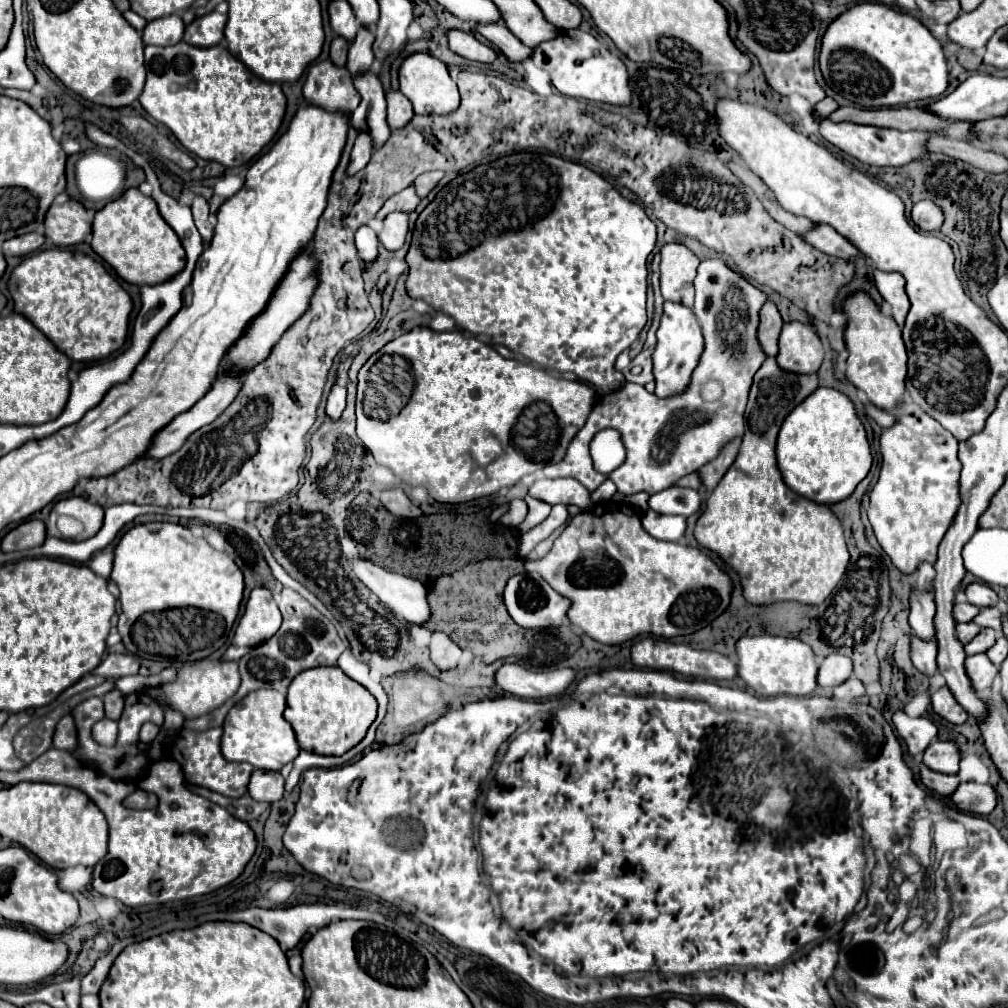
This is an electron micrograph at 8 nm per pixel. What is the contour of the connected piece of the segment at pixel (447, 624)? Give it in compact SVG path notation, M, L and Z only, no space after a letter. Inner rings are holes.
M511 557L483 559L469 563L461 571L455 571L451 575L441 575L427 597L431 605L431 619L425 623L425 629L447 633L453 643L481 657L483 663L515 657L519 659L519 663L533 671L545 671L561 665L565 661L565 641L561 639L561 633L557 633L555 629L527 631L523 627L515 627L515 623L511 623L511 617L507 615L501 595L507 579L521 571L525 571L523 561L519 557Z

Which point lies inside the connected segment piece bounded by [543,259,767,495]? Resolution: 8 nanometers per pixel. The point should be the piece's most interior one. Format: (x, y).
(665, 439)

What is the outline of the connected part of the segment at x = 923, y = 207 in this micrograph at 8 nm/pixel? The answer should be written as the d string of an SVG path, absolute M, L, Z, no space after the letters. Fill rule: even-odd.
M925 199L913 205L911 219L921 231L937 231L943 223L943 211L933 201Z

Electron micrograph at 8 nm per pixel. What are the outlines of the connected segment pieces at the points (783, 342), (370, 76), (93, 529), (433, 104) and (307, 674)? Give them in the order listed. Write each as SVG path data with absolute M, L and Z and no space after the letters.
M787 323L779 337L777 363L783 371L797 375L817 373L823 361L825 349L821 339L815 335L813 327L805 323Z
M373 71L355 77L355 89L361 95L359 107L351 115L351 125L355 131L367 131L375 149L379 149L391 135L387 125L387 103L381 81Z
M67 497L67 499L57 501L49 513L49 519L47 519L47 535L49 537L61 537L55 527L59 515L69 515L83 523L85 529L79 535L79 539L93 537L101 529L101 523L103 523L103 509L99 505L95 505L83 497Z
M413 53L403 61L399 69L399 85L401 93L413 103L415 115L449 115L459 109L461 95L457 91L457 83L451 79L447 65L429 53Z
M339 667L307 669L289 685L285 719L291 723L299 747L315 751L317 755L343 755L363 739L375 717L375 697L363 685L349 679Z

